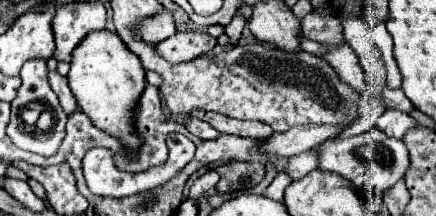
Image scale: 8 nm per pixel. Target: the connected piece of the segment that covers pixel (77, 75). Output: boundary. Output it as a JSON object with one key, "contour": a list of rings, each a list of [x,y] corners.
{"contour":[[[93,31],[73,51],[67,79],[79,109],[97,129],[119,139],[127,157],[133,159],[141,149],[141,139],[137,139],[137,131],[133,131],[133,119],[137,117],[137,99],[141,99],[141,91],[147,85],[145,71],[137,55],[133,55],[115,33]]]}

